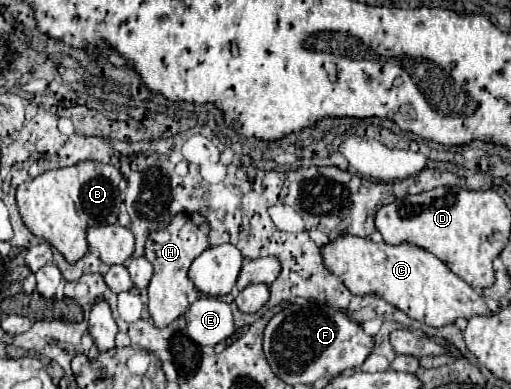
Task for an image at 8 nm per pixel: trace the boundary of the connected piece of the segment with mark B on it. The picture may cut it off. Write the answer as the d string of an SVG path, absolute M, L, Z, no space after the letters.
M80 162L78 166L68 166L60 170L48 170L30 182L24 182L18 186L16 200L20 208L20 216L26 224L26 228L36 236L52 244L70 264L78 262L88 252L86 242L86 230L88 226L106 226L106 224L118 224L118 210L120 210L120 190L118 184L122 180L122 174L118 168L102 162Z

